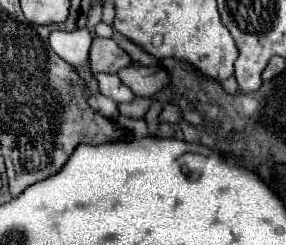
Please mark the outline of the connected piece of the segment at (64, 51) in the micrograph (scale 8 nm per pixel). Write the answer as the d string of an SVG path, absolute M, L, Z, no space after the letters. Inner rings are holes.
M87 27L77 29L77 31L53 31L49 35L49 45L51 49L69 65L73 67L89 67L89 45L91 45L91 33Z

